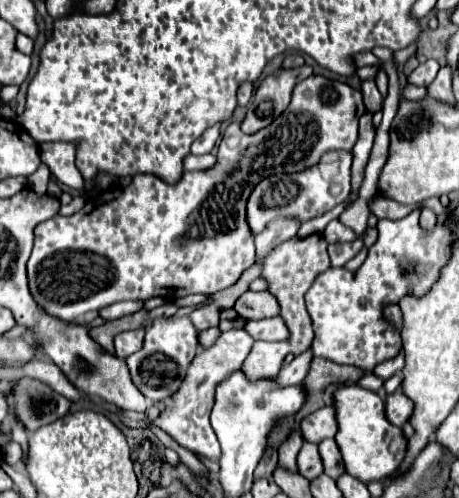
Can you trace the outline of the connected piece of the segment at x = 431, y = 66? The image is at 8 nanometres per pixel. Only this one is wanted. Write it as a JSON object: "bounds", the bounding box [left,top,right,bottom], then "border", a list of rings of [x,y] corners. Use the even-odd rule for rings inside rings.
{"bounds":[406,59,440,85],"border":[[[428,59],[426,63],[418,65],[418,67],[406,77],[406,83],[410,83],[410,85],[426,85],[426,83],[428,83],[428,85],[430,85],[430,83],[434,81],[438,69],[440,69],[438,61]]]}

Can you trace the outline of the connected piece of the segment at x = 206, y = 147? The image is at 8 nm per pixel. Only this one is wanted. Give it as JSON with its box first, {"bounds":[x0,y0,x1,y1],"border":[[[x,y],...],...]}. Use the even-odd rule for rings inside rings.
{"bounds":[191,123,220,155],"border":[[[216,123],[216,125],[212,125],[198,141],[195,141],[191,145],[191,153],[195,155],[204,155],[204,153],[210,153],[212,149],[214,149],[214,145],[216,145],[216,141],[218,141],[218,137],[220,137],[220,123]]]}

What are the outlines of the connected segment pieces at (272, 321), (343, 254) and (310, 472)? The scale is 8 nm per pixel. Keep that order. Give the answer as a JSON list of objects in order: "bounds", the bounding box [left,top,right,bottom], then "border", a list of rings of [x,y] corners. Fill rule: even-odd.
[{"bounds":[244,317,288,341],"border":[[[280,317],[246,321],[244,323],[244,329],[256,341],[284,341],[284,339],[288,339],[286,325],[284,325],[284,321],[280,321]]]},{"bounds":[328,239,362,267],"border":[[[360,239],[352,241],[352,243],[334,243],[334,245],[328,245],[330,265],[332,267],[344,267],[360,249],[362,249],[362,241]]]},{"bounds":[296,443,324,479],"border":[[[312,443],[302,445],[302,449],[296,457],[296,463],[298,463],[300,475],[304,475],[306,479],[314,479],[324,471],[324,469],[320,469],[320,455],[316,453],[316,445],[312,445]]]}]

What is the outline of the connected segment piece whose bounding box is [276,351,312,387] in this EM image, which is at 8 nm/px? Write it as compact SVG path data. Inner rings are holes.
M306 351L302 353L300 357L296 357L292 363L284 365L280 369L280 373L276 375L276 383L282 385L282 387L290 387L290 385L298 385L306 373L308 373L308 367L310 367L310 361L312 361L312 353Z

